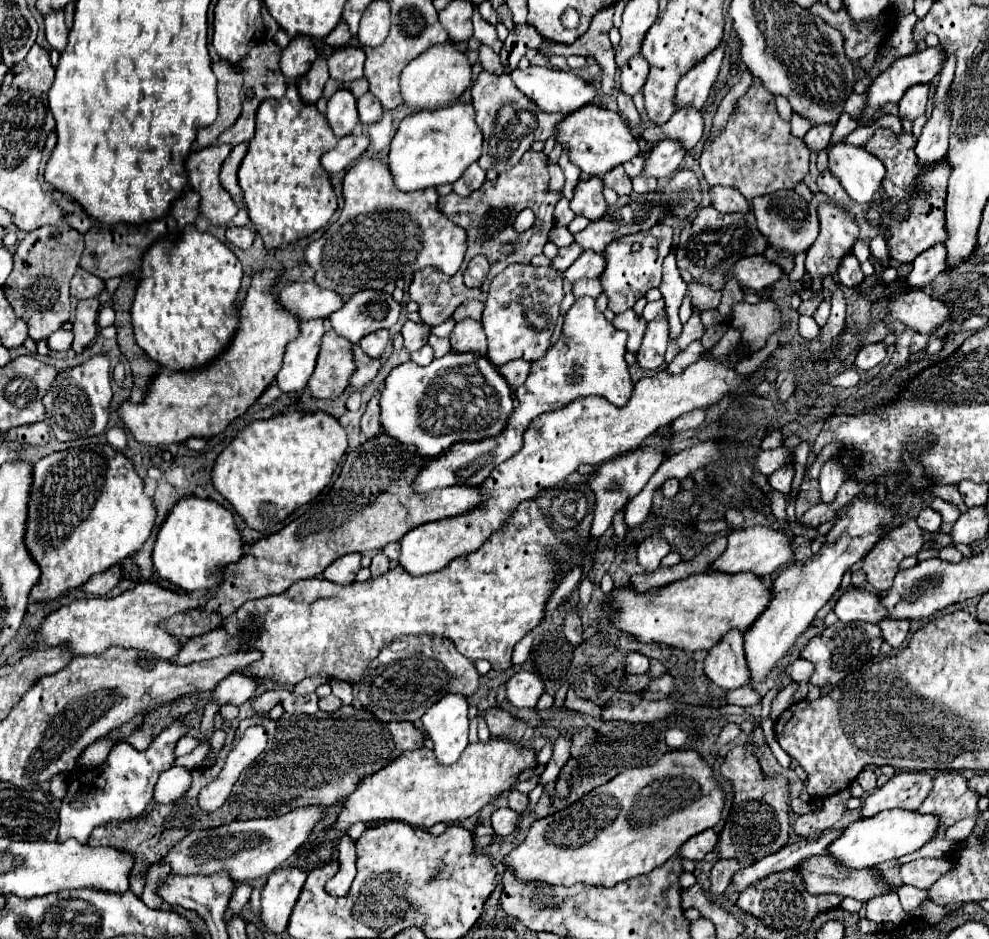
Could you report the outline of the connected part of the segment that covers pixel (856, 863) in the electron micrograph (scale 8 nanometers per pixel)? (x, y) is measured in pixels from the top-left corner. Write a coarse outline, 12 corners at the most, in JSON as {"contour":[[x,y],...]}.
{"contour":[[884,810],[852,822],[830,856],[872,868],[920,850],[936,814]]}

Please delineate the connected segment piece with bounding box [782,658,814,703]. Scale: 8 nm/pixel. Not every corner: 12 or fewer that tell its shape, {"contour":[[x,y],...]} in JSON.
{"contour":[[802,658],[784,666],[782,674],[798,682],[794,703],[806,698],[808,693],[810,662]]}

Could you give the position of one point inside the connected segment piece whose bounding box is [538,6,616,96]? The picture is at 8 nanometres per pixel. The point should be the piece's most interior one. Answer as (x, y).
(595, 43)

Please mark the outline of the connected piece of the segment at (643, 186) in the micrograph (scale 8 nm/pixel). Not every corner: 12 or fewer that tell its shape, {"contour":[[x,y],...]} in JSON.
{"contour":[[640,174],[634,178],[634,192],[656,190],[656,178]]}

